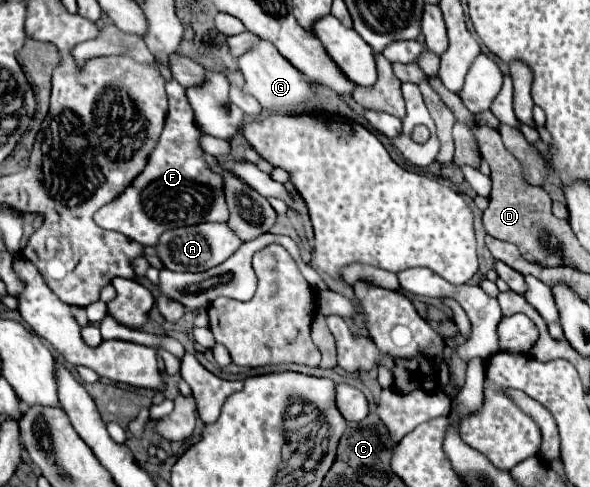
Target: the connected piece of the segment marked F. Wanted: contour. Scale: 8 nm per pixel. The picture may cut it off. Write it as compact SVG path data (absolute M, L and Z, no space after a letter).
M167 81L169 111L161 139L149 155L147 167L137 179L111 203L95 213L95 221L103 229L119 231L133 237L141 245L157 245L159 237L175 227L197 225L203 221L228 221L229 212L223 193L223 177L215 173L201 149L203 131L195 123L193 109L185 97L185 87L177 81Z

